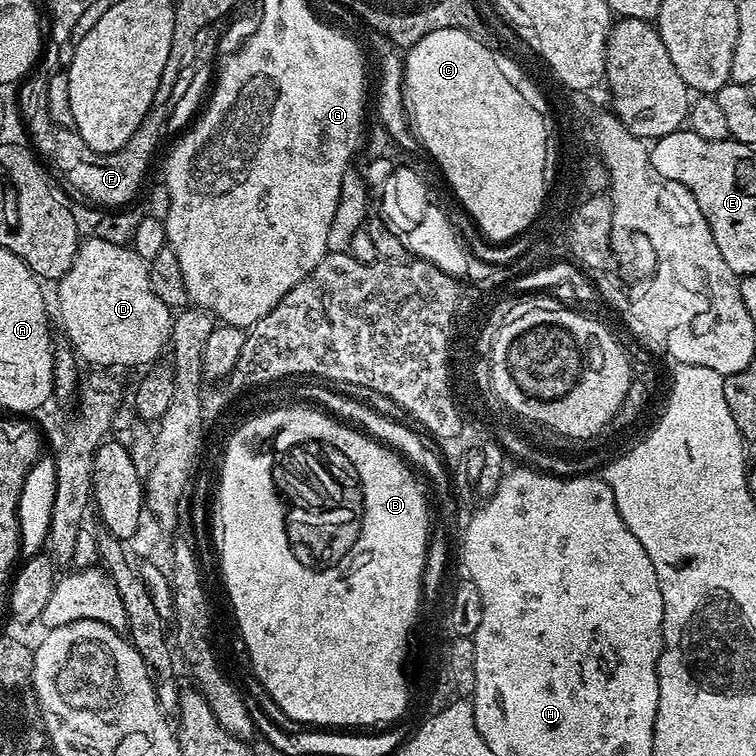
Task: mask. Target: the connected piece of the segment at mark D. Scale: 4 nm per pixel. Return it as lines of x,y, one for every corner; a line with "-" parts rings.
88,239
81,243
70,270
66,270
64,277
55,285
60,324
68,335
67,343
85,365
92,364
88,366
100,370
136,368
139,364
158,359
160,351
169,347
174,312
165,306
162,298
158,298
150,286
149,261
141,258
130,246

